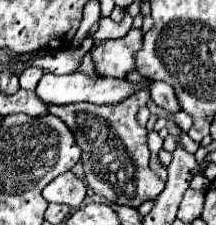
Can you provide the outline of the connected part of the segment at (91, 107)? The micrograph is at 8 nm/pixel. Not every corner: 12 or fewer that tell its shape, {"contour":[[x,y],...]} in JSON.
{"contour":[[141,90],[115,106],[47,104],[83,150],[95,194],[131,208],[165,182],[149,168]]}

